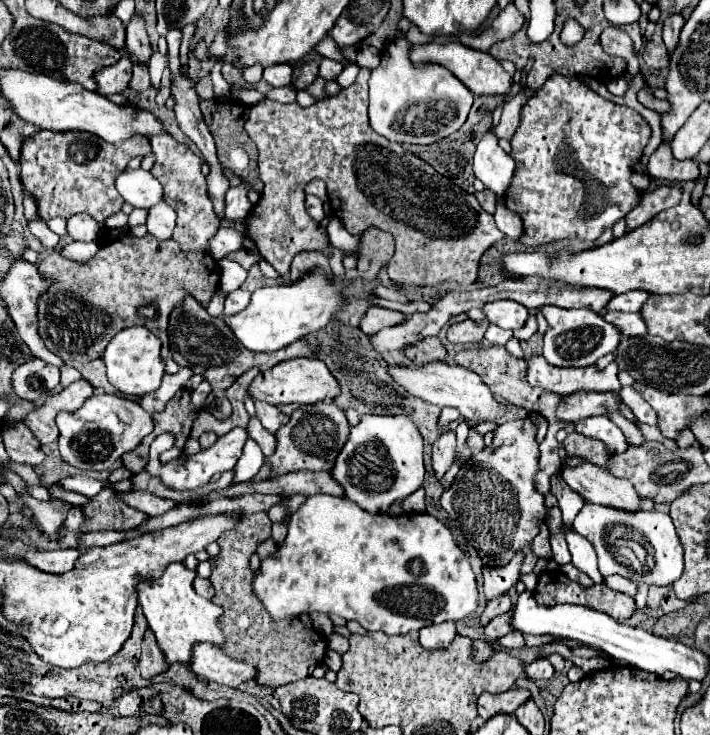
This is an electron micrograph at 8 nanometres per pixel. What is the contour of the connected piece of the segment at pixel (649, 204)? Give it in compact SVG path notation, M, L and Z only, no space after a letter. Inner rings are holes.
M659 186L657 190L645 192L645 196L641 196L641 204L633 208L633 212L629 212L627 216L627 232L647 224L665 208L677 206L679 200L681 200L681 190L677 186Z

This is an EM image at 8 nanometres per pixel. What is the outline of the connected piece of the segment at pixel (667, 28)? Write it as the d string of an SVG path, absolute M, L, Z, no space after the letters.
M681 14L671 16L671 18L665 20L665 26L663 26L663 42L665 42L667 50L669 50L669 54L673 54L673 50L679 44L679 34L681 34L683 24L685 24L685 20L683 20Z

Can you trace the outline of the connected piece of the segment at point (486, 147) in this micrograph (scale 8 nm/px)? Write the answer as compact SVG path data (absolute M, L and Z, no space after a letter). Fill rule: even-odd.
M485 134L477 144L473 170L487 190L495 192L497 196L505 196L513 180L515 160L499 148L497 138L493 134Z

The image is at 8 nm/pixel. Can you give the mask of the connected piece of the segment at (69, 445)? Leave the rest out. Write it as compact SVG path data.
M93 394L77 412L61 412L57 426L59 452L65 462L81 470L111 470L125 452L133 450L153 432L153 418L135 400L113 394Z

